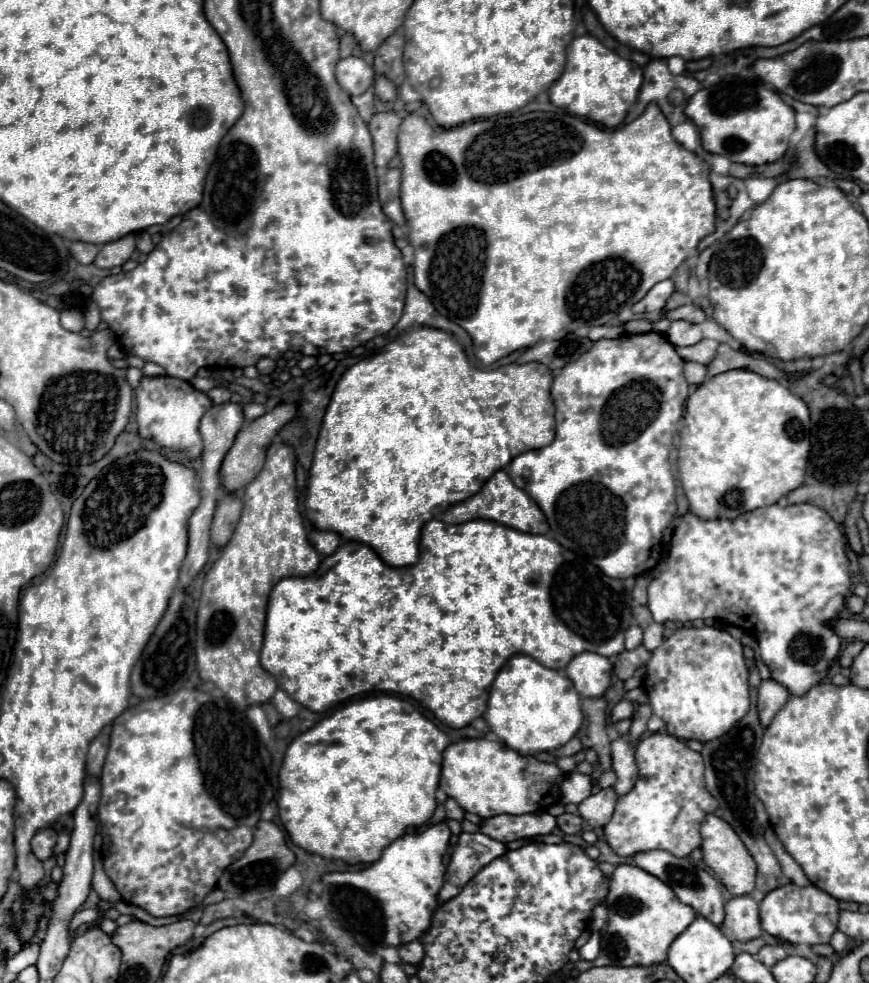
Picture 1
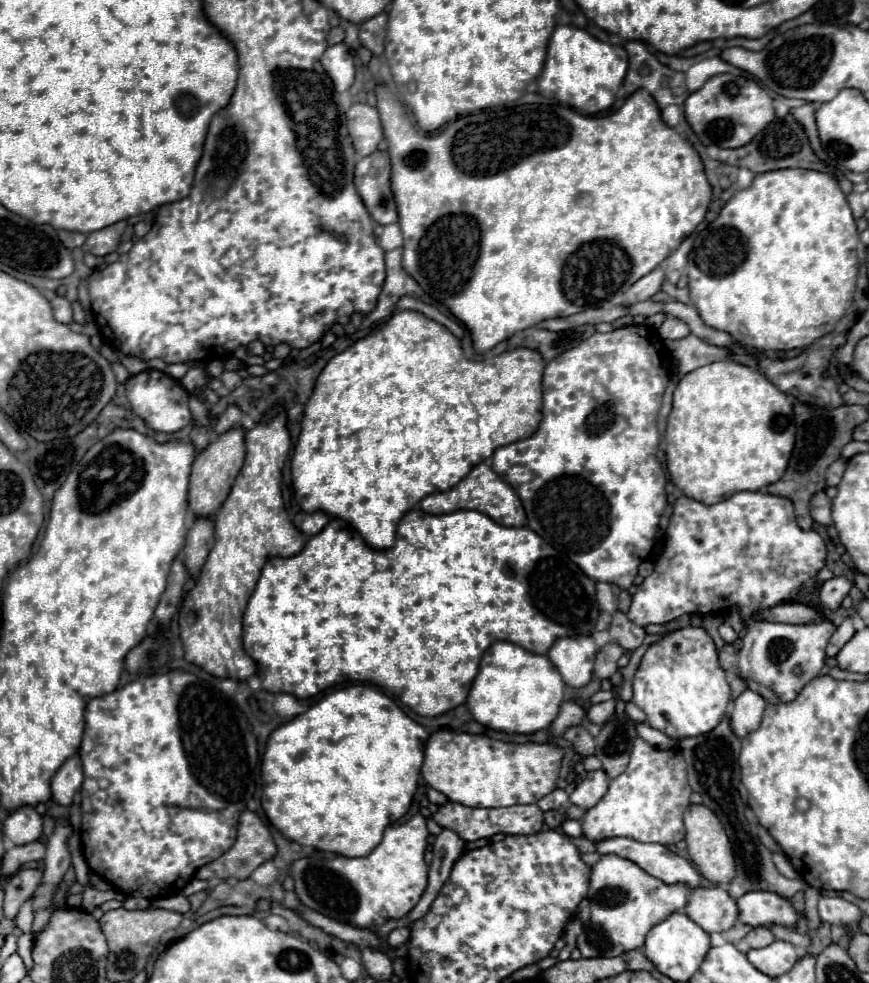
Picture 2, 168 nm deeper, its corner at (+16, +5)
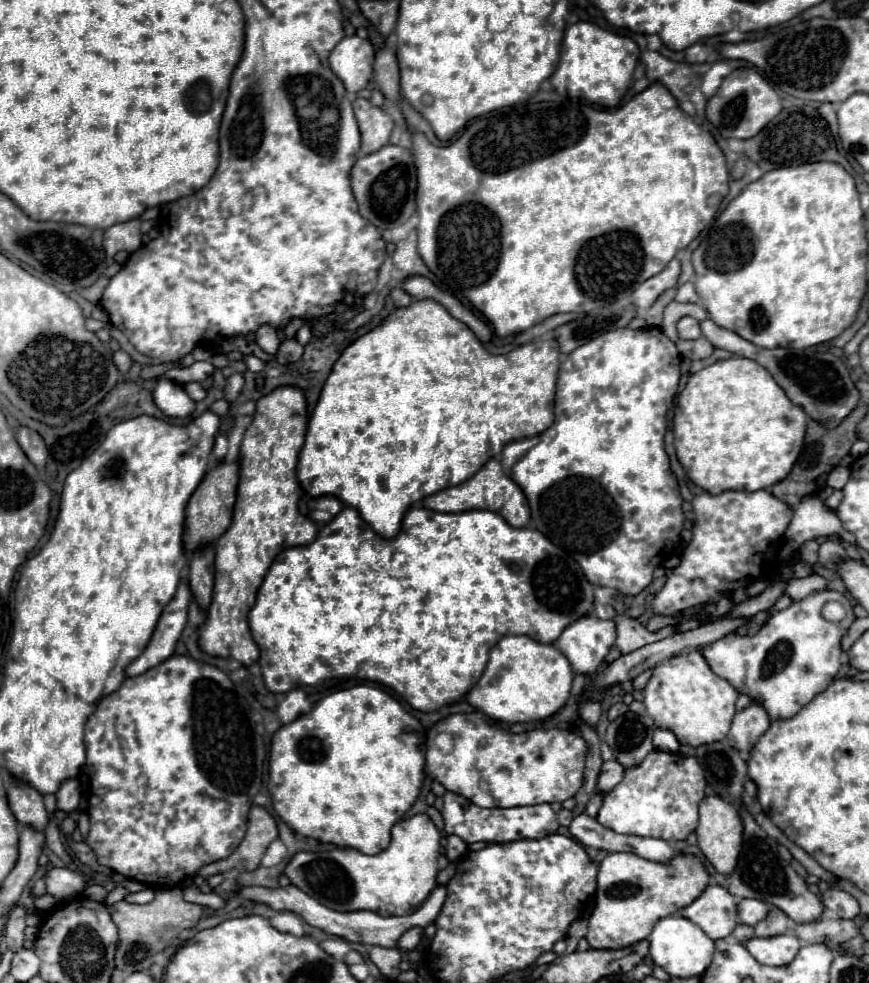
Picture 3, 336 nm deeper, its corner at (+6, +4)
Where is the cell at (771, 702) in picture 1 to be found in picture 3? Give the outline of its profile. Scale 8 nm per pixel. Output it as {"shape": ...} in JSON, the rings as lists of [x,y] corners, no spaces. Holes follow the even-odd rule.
{"shape":[[[752,703],[750,707],[738,711],[734,715],[728,741],[738,751],[748,751],[754,747],[758,737],[770,727],[770,717],[766,717],[766,709],[762,705]]]}

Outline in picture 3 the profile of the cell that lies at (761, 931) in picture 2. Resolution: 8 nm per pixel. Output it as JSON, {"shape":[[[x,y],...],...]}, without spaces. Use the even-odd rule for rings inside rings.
{"shape":[[[772,909],[768,913],[768,917],[764,921],[760,921],[754,927],[758,937],[776,937],[776,935],[784,935],[788,931],[788,917],[780,911],[780,909]]]}

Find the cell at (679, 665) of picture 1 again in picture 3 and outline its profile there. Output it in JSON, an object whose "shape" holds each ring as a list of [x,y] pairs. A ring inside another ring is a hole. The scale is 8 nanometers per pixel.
{"shape":[[[694,649],[686,655],[674,655],[654,667],[644,689],[642,703],[646,705],[646,713],[654,719],[656,727],[672,731],[680,743],[698,747],[722,741],[728,735],[736,713],[736,699],[738,691],[710,669],[700,649]]]}

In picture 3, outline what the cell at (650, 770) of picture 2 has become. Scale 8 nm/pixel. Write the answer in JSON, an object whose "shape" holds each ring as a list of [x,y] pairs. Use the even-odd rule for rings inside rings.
{"shape":[[[652,751],[640,765],[626,769],[624,779],[604,795],[596,819],[616,833],[682,841],[696,829],[698,803],[704,797],[704,789],[706,779],[696,757]]]}

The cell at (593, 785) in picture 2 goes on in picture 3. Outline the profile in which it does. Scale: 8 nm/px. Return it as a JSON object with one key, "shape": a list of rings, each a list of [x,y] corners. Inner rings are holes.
{"shape":[[[606,761],[602,765],[600,777],[598,777],[598,793],[610,793],[624,777],[624,767],[618,761]]]}

